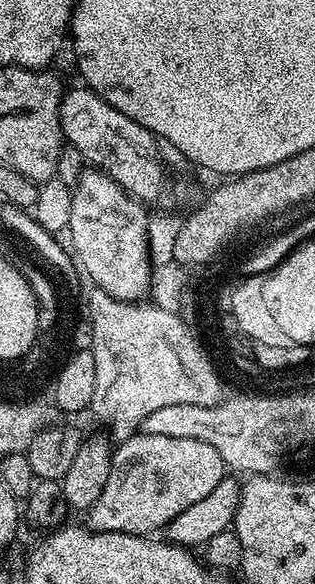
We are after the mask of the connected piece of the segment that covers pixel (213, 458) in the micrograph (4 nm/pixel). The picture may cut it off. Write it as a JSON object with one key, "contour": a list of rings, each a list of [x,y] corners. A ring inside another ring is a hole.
{"contour":[[[140,432],[114,447],[109,481],[97,504],[86,511],[86,525],[97,532],[154,535],[154,530],[162,531],[185,508],[209,496],[224,476],[225,458],[215,444]]]}

